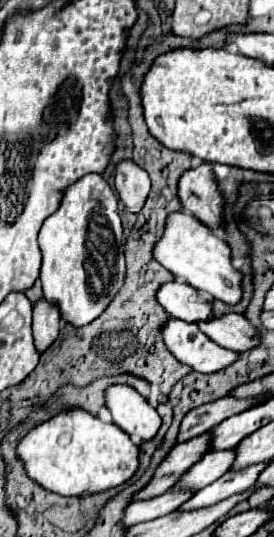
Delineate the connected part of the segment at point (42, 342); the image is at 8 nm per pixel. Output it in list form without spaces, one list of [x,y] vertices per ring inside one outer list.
[[[45,300],[33,308],[33,332],[39,352],[45,352],[59,336],[59,310]]]

